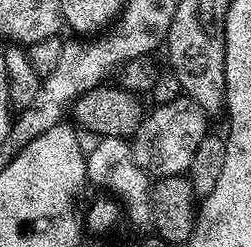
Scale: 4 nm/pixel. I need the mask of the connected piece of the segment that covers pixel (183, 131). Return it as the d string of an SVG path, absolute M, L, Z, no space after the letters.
M179 97L153 111L151 109L130 140L132 159L146 174L156 174L155 177L161 178L187 173L192 167L198 145L207 137L207 115L191 98Z

